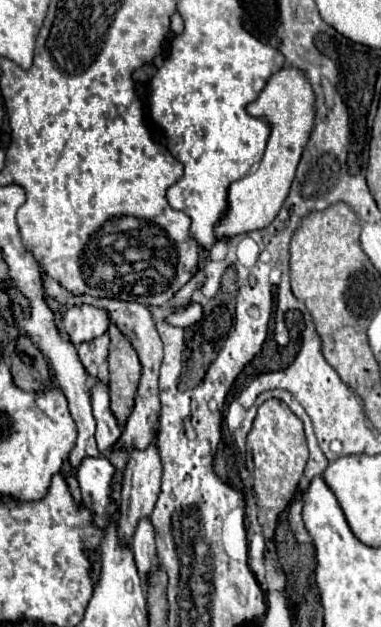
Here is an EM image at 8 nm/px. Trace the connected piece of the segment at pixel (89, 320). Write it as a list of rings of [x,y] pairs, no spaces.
[[[74,305],[62,315],[62,329],[74,345],[94,341],[108,329],[108,313],[92,305]]]

